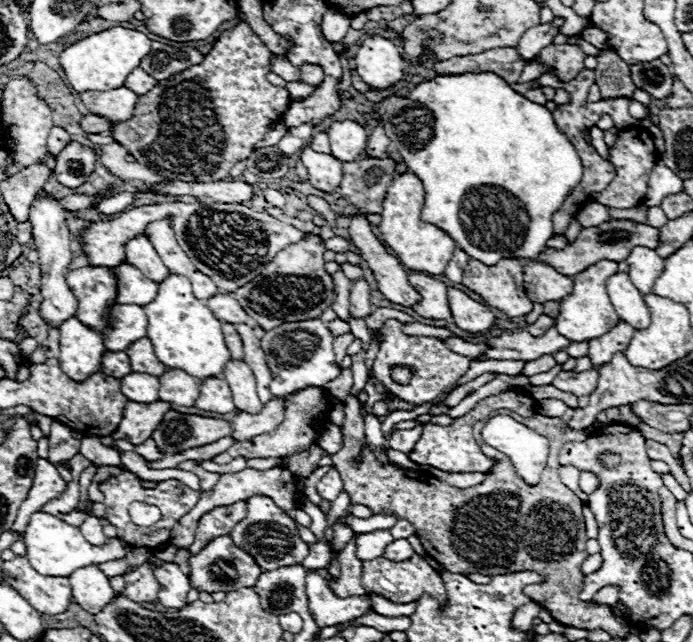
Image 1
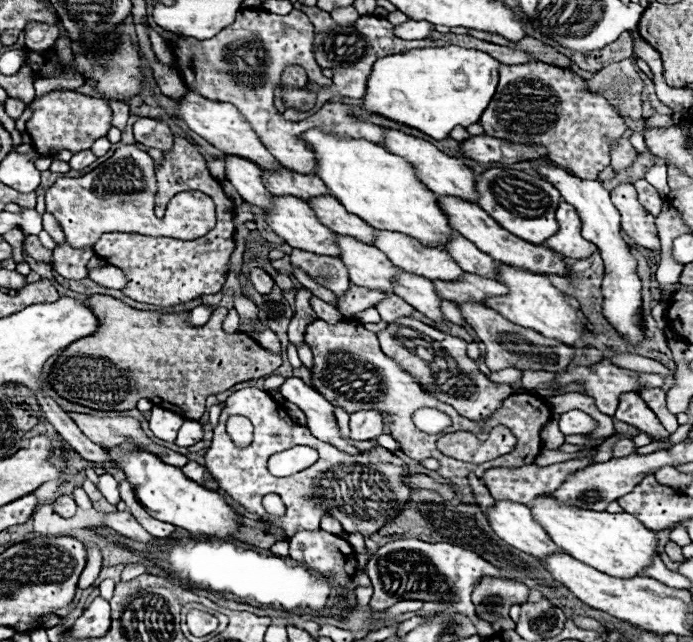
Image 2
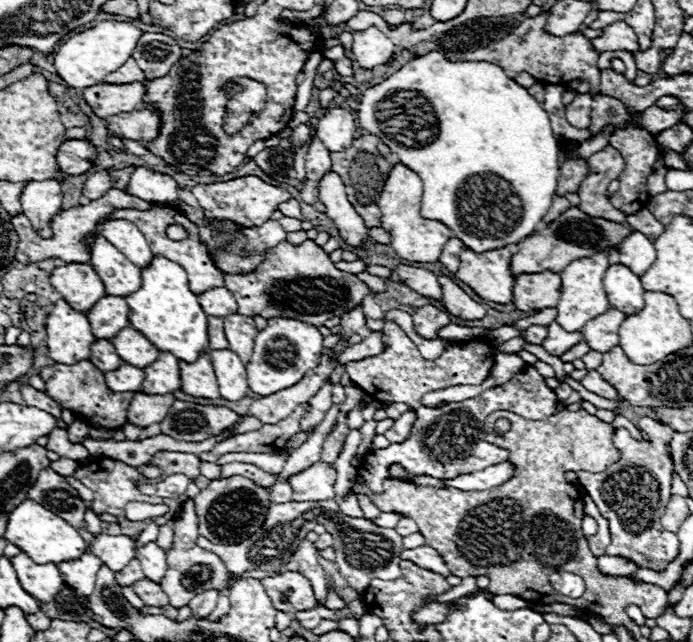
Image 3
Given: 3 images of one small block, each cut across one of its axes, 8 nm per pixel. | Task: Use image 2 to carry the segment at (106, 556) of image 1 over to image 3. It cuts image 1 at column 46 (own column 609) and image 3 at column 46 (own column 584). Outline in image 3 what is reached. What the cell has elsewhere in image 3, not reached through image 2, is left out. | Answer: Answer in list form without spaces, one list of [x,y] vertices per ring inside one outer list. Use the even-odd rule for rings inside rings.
[[[24,500],[8,516],[8,528],[6,528],[4,536],[14,546],[18,546],[28,556],[32,556],[32,560],[36,560],[36,564],[56,564],[58,566],[60,562],[78,560],[84,552],[88,552],[88,546],[86,546],[86,542],[82,540],[82,536],[78,534],[76,528],[72,528],[68,522],[58,518],[54,512],[46,510],[44,506],[40,506],[32,500]]]

